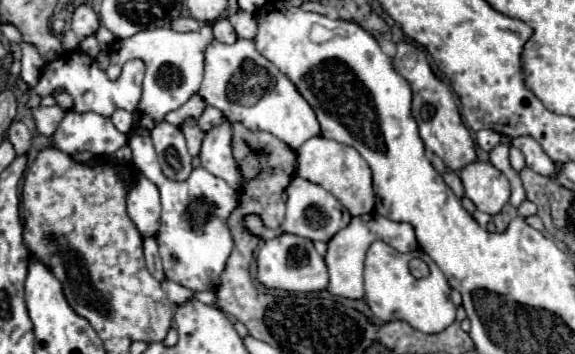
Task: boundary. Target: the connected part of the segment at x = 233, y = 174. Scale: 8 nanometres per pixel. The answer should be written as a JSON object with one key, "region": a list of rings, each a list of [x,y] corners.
{"region":[[[224,123],[206,133],[206,139],[202,143],[200,151],[200,161],[206,171],[212,175],[224,179],[232,189],[242,187],[242,175],[234,163],[232,157],[232,125]]]}

